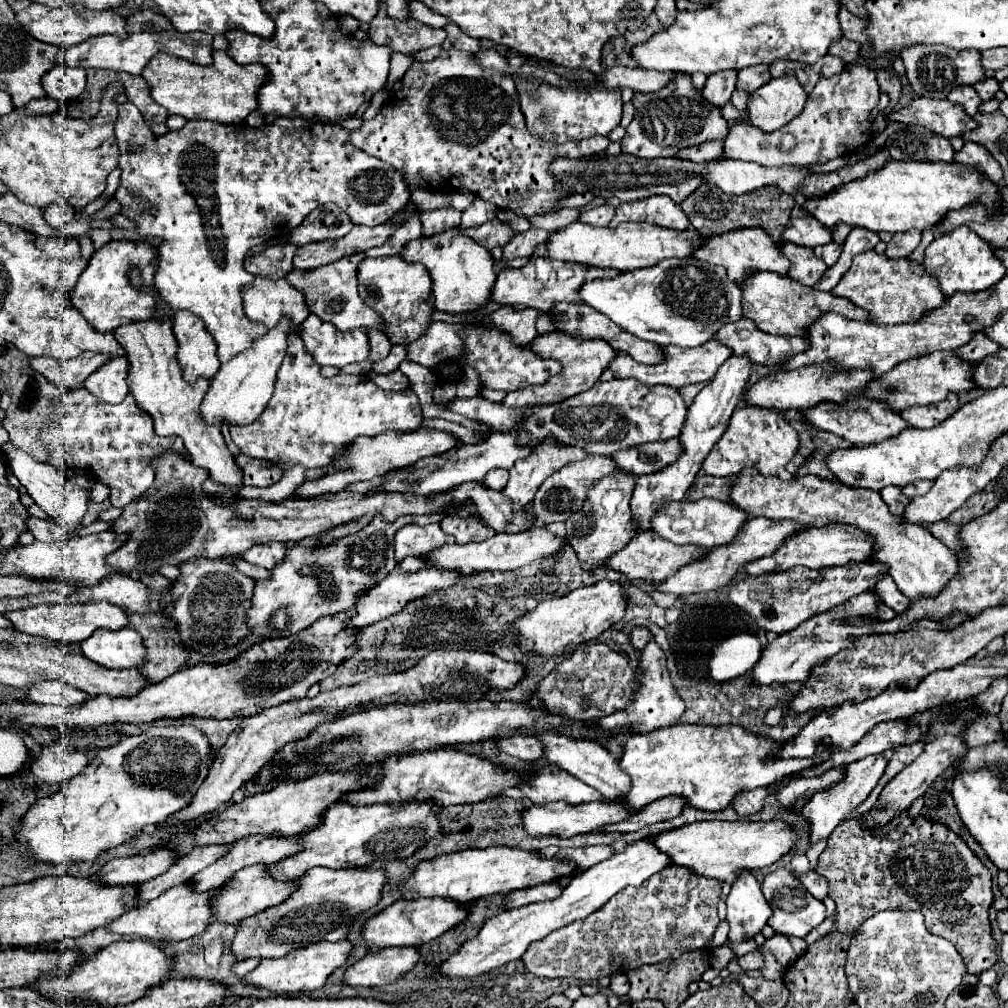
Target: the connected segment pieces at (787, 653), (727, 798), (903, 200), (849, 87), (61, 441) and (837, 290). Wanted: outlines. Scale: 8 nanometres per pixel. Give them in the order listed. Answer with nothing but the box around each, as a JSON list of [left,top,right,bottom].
[[752,593,880,685],[616,723,830,811],[804,161,998,231],[724,65,880,167],[44,387,185,507],[832,251,944,325]]

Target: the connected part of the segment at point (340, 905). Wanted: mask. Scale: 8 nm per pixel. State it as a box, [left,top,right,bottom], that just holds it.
[230,867,384,959]

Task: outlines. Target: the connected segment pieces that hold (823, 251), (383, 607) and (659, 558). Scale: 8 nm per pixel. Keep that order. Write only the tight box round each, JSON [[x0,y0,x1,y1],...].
[[814,243,842,267],[346,557,458,629],[606,531,704,581]]

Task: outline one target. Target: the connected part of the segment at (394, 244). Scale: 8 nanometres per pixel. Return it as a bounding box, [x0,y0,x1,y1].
[366,211,422,257]

